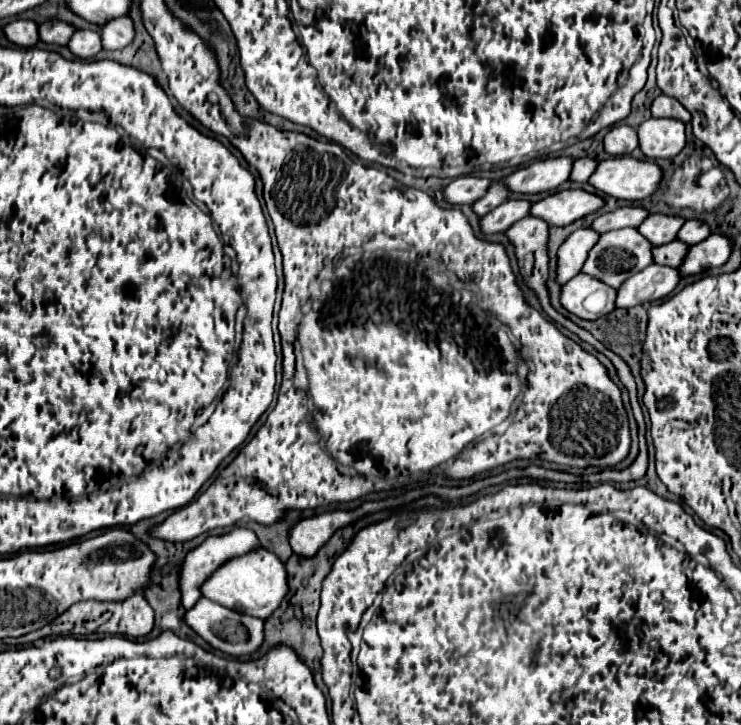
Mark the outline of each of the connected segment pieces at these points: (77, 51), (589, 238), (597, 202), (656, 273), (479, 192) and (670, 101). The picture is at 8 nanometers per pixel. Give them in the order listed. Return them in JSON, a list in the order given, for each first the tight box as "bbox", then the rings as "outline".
[{"bbox":[68,30,102,58],"outline":[[[76,30],[68,42],[68,48],[78,58],[94,58],[102,50],[102,38],[92,30]]]},{"bbox":[558,228,600,284],"outline":[[[580,228],[568,236],[568,240],[558,250],[558,282],[566,284],[576,274],[582,272],[584,260],[596,246],[600,234],[592,228]]]},{"bbox":[532,190,604,226],"outline":[[[560,190],[532,206],[532,216],[546,220],[552,226],[568,226],[604,206],[604,198],[586,190]]]},{"bbox":[616,264,680,308],"outline":[[[652,264],[638,272],[636,276],[628,278],[618,288],[616,306],[618,308],[632,308],[638,304],[646,304],[652,300],[660,300],[668,296],[680,282],[680,270]]]},{"bbox":[444,176,492,206],"outline":[[[460,176],[456,180],[452,180],[446,190],[444,196],[450,204],[460,206],[460,204],[472,204],[476,200],[480,200],[488,186],[492,184],[492,180],[488,178],[476,178],[476,176]]]},{"bbox":[652,94,692,124],"outline":[[[660,94],[652,102],[652,116],[654,118],[676,118],[676,120],[682,120],[686,124],[692,120],[690,112],[680,102],[676,98],[666,96],[666,94]]]}]

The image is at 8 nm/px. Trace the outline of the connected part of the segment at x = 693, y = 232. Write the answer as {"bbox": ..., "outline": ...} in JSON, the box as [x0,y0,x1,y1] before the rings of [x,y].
{"bbox":[678,220,710,246],"outline":[[[686,220],[684,228],[680,228],[680,238],[678,240],[684,240],[686,244],[694,246],[702,240],[706,240],[710,236],[710,226],[702,220]]]}

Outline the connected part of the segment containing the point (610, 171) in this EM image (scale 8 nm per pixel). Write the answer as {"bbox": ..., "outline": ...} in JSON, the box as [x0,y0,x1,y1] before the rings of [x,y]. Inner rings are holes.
{"bbox":[588,156,662,200],"outline":[[[616,156],[602,160],[588,182],[614,198],[644,200],[660,190],[662,176],[662,168],[652,160]]]}

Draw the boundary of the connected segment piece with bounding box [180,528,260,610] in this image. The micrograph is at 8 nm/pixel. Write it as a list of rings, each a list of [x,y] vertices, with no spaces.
[[[234,528],[232,532],[228,534],[222,534],[222,536],[208,536],[200,546],[196,546],[194,550],[190,550],[184,558],[184,564],[182,564],[182,570],[180,570],[180,590],[182,590],[182,606],[186,610],[194,608],[196,602],[202,598],[202,592],[200,592],[200,586],[212,576],[212,572],[216,572],[222,564],[226,564],[228,560],[232,558],[238,558],[238,556],[244,556],[248,552],[254,552],[260,548],[260,542],[256,538],[256,534],[248,528]]]

